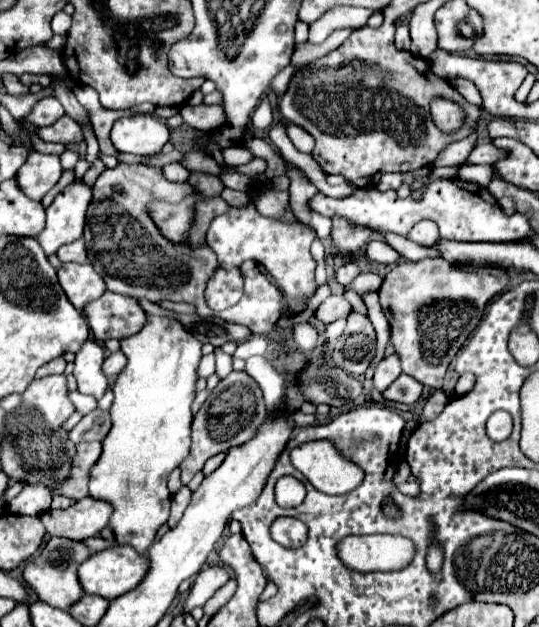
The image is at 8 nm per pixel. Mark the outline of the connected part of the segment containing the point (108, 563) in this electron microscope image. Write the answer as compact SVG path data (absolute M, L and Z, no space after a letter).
M118 545L118 547L112 547L112 549L104 549L100 553L94 553L78 569L78 577L80 577L84 591L106 597L106 599L116 599L116 597L132 591L144 579L146 573L148 573L146 555L136 553L136 549L130 547L130 545Z

